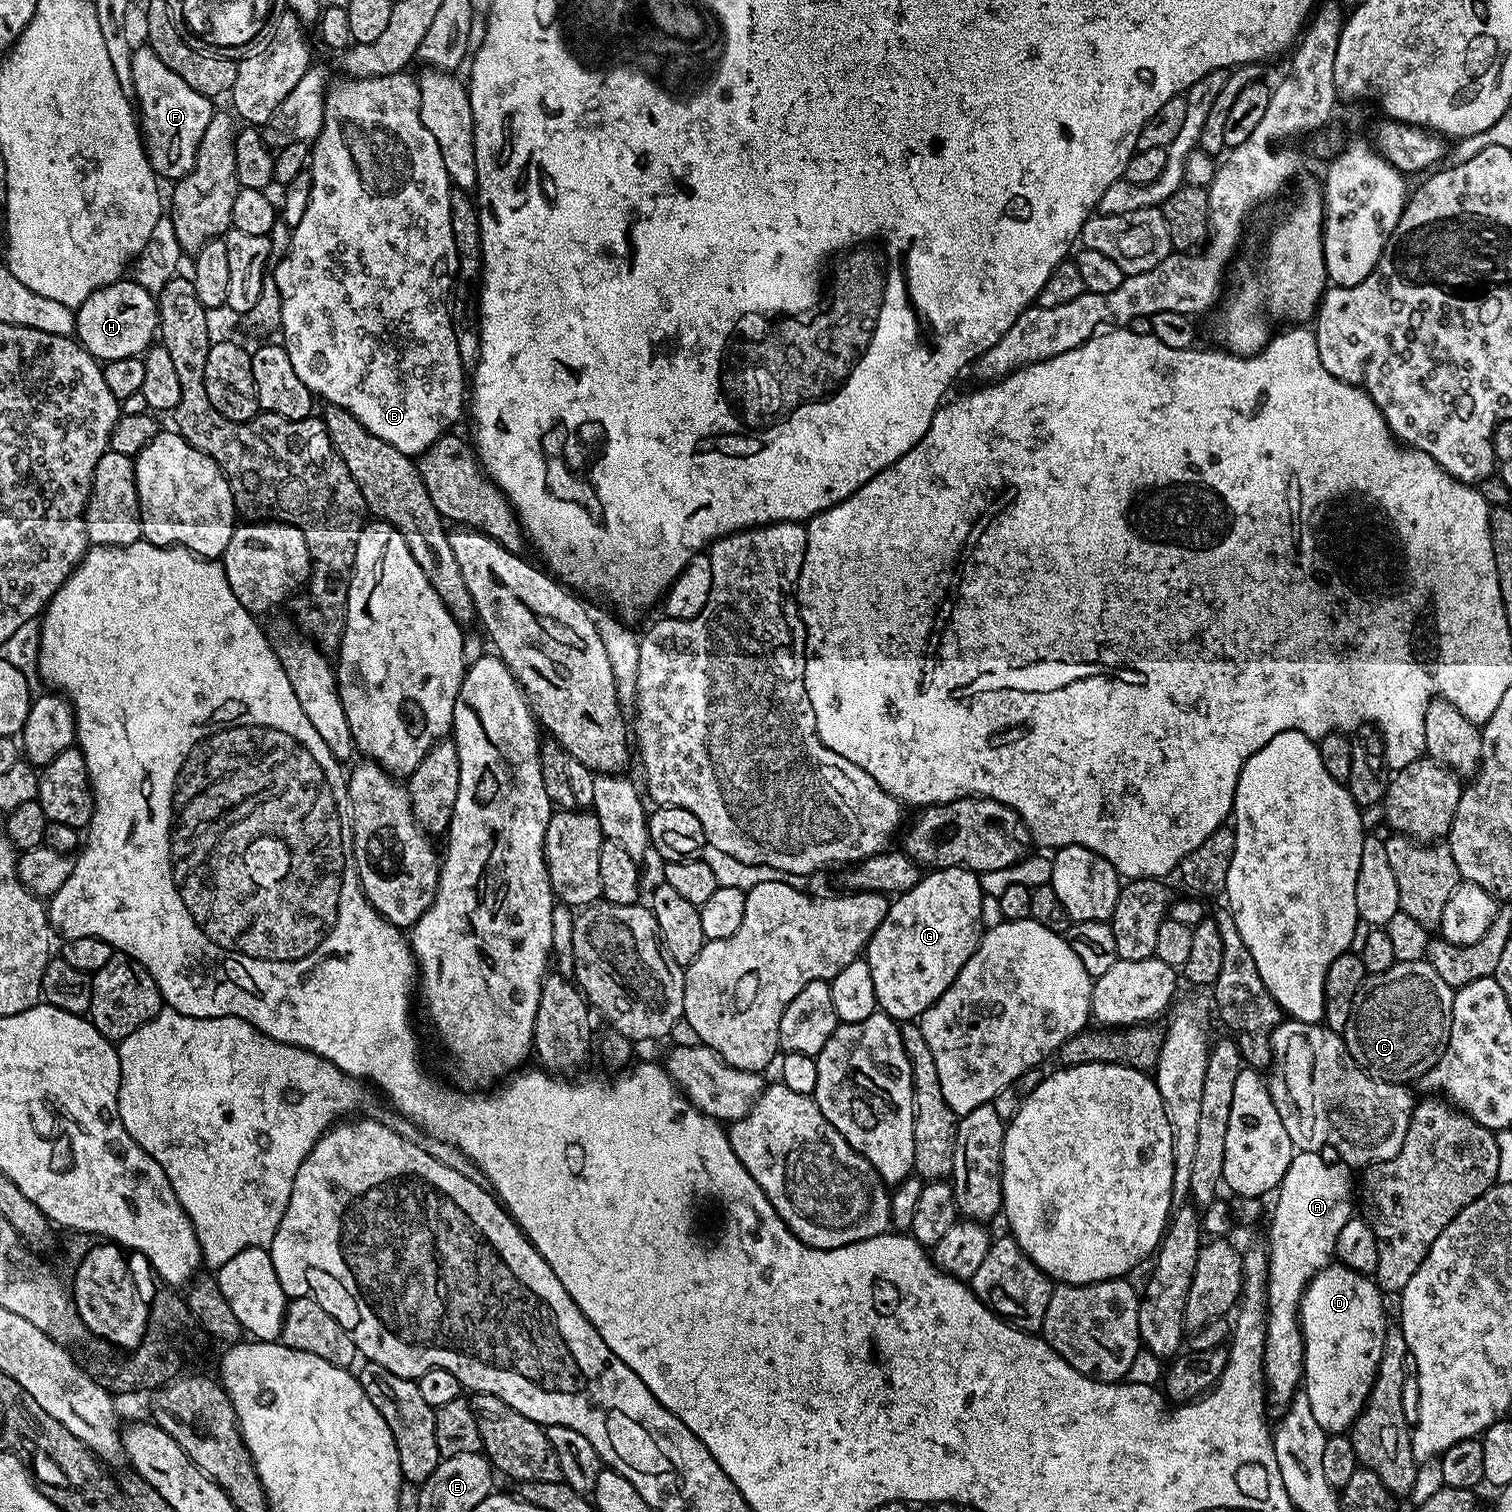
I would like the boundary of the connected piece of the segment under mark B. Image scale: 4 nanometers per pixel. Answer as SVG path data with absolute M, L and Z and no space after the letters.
M402 71L385 76L343 78L325 91L324 121L310 148L310 202L306 206L306 214L302 214L302 222L292 229L288 252L275 265L274 279L282 294L279 327L279 331L284 332L282 343L286 354L290 354L290 363L294 365L298 378L302 378L313 397L320 399L321 396L324 404L342 406L342 410L354 414L370 434L382 438L382 442L390 442L394 450L402 450L402 454L416 458L451 429L448 427L459 418L463 408L465 411L466 369L454 334L448 296L448 291L453 291L456 275L454 230L450 226L450 194L453 189L446 166L442 166L442 154L438 154L438 142L434 142L434 134L422 126L417 77L408 75L407 71Z

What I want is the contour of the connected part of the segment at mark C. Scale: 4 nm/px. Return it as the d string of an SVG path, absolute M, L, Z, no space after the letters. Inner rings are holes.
M1427 959L1414 962L1397 962L1385 972L1365 975L1350 1010L1350 1022L1343 1030L1343 1038L1359 1068L1376 1080L1388 1080L1392 1084L1419 1081L1429 1072L1446 1050L1452 1025L1452 997L1454 990L1442 982Z

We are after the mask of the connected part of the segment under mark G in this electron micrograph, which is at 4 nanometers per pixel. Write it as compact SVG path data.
M937 868L921 875L910 891L899 893L889 903L886 918L878 930L874 930L866 949L879 1011L897 1022L915 1021L952 985L970 954L980 945L984 928L982 898L986 894L985 889L980 889L980 880L981 877L969 868Z

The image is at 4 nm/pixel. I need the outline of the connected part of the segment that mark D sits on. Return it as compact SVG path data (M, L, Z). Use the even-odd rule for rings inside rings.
M1329 1262L1312 1277L1300 1300L1300 1333L1304 1339L1302 1395L1310 1402L1310 1414L1326 1434L1344 1434L1364 1408L1382 1358L1382 1342L1390 1323L1384 1317L1384 1300L1371 1275L1355 1272L1339 1262Z

